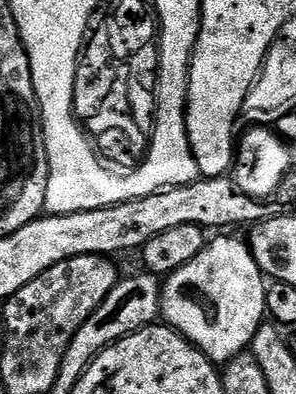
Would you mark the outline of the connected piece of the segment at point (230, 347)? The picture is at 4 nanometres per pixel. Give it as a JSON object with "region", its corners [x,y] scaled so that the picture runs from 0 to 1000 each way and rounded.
{"region":[[[787,594],[736,596],[747,599],[736,609],[709,607],[703,617],[696,617],[693,632],[686,632],[655,660],[632,665],[632,675],[591,685],[564,703],[544,734],[544,802],[551,805],[554,820],[568,825],[568,830],[588,832],[608,853],[628,853],[628,858],[642,863],[703,914],[720,916],[720,921],[736,929],[770,924],[777,914],[818,901],[818,896],[851,876],[861,848],[875,838],[875,827],[902,802],[895,787],[895,734],[902,728],[899,703],[889,698],[878,675],[861,665],[855,640],[845,635],[838,617],[831,617],[824,607],[797,609],[794,602],[774,596]]]}

